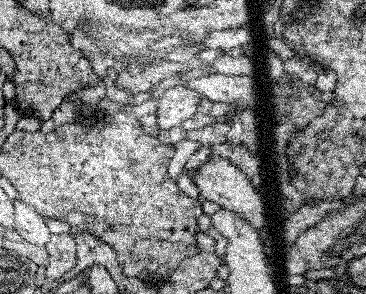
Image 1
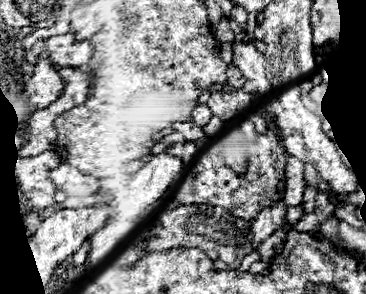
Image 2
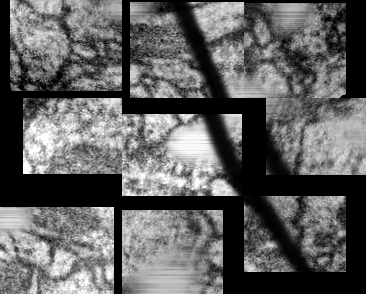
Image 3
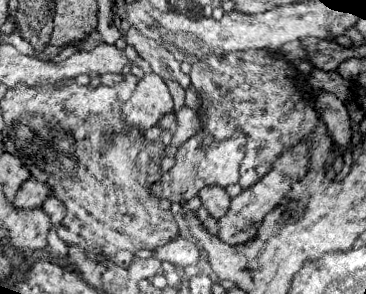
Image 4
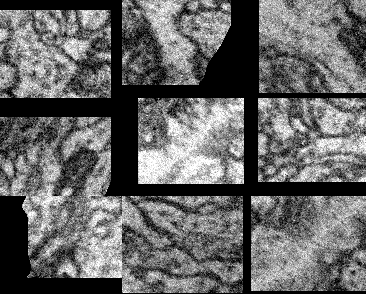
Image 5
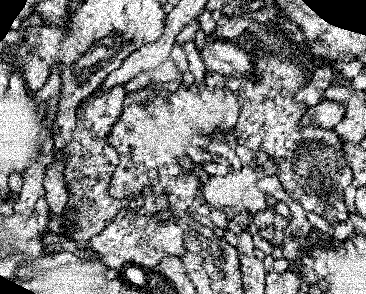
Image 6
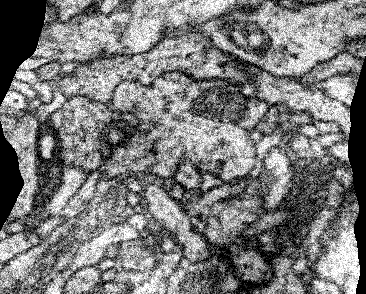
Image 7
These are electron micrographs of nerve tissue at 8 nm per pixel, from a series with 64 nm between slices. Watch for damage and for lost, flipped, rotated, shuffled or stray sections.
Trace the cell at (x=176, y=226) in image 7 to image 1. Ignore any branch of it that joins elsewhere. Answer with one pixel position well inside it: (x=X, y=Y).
(x=181, y=103)

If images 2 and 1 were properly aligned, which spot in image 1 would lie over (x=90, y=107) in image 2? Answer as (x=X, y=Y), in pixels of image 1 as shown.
(x=118, y=244)

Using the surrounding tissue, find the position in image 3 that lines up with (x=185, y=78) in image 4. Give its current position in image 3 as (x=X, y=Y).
(x=194, y=76)

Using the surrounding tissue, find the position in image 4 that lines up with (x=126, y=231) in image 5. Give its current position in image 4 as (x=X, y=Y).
(x=274, y=201)

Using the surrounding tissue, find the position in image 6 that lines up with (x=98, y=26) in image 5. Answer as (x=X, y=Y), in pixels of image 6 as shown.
(x=202, y=196)

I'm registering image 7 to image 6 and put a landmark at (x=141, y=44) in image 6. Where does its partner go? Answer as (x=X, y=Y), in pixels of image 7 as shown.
(x=267, y=71)

